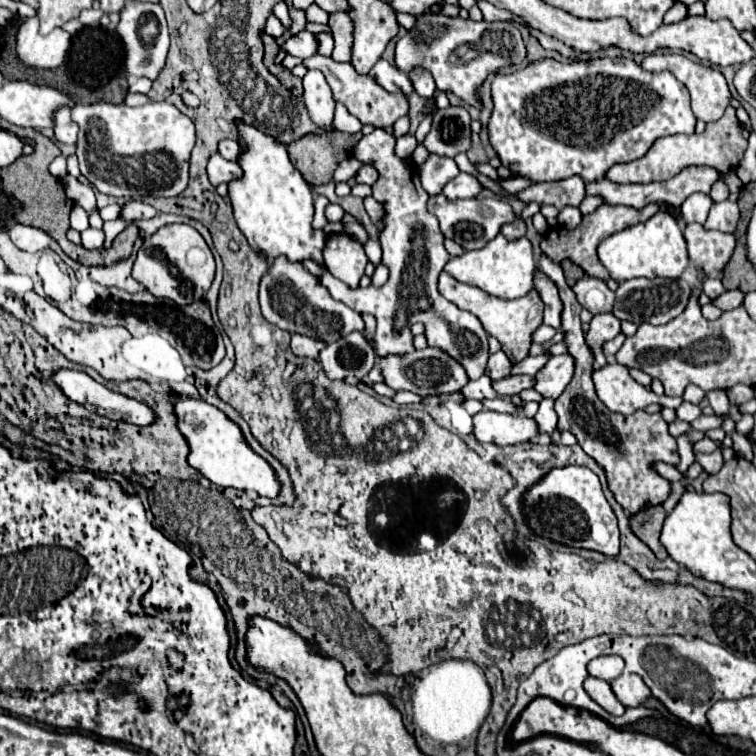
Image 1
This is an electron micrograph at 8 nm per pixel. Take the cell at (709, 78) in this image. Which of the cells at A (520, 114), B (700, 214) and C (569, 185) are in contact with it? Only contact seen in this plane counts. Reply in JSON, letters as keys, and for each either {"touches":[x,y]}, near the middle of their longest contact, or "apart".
{"A":{"touches":[677,80]},"B":"apart","C":"apart"}

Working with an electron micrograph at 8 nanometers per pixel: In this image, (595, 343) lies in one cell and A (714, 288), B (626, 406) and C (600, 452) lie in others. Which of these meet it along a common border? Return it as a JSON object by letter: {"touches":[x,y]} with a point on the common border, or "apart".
{"A":"apart","B":{"touches":[602,366]},"C":{"touches":[591,350]}}

